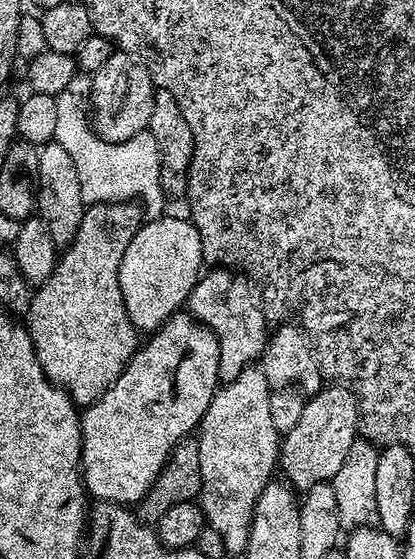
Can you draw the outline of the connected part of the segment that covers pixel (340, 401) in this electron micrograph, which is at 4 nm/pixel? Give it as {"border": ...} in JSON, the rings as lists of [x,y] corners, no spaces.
{"border":[[[326,384],[318,394],[309,395],[296,428],[281,439],[281,477],[298,492],[312,488],[317,482],[330,482],[343,467],[350,447],[359,437],[359,417],[358,397],[345,384]]]}

